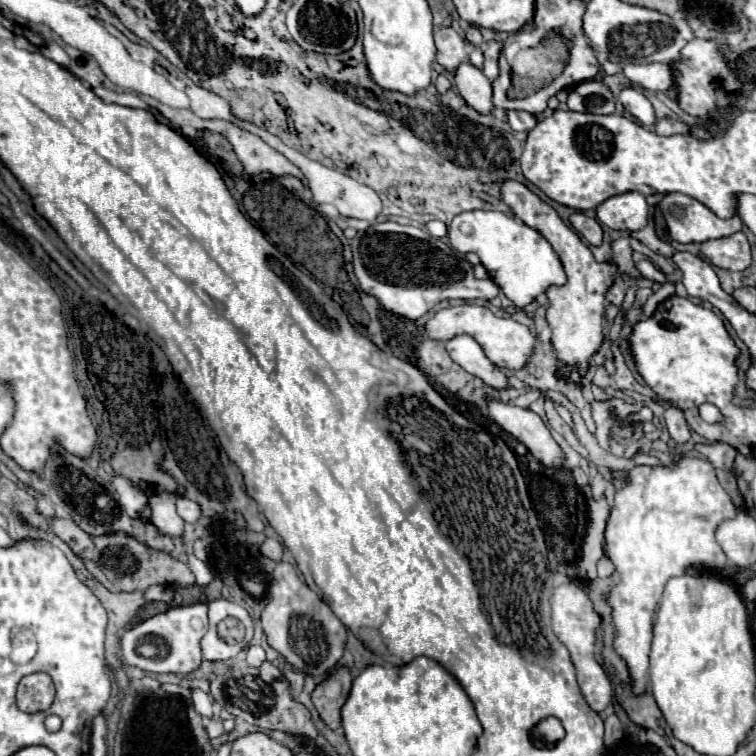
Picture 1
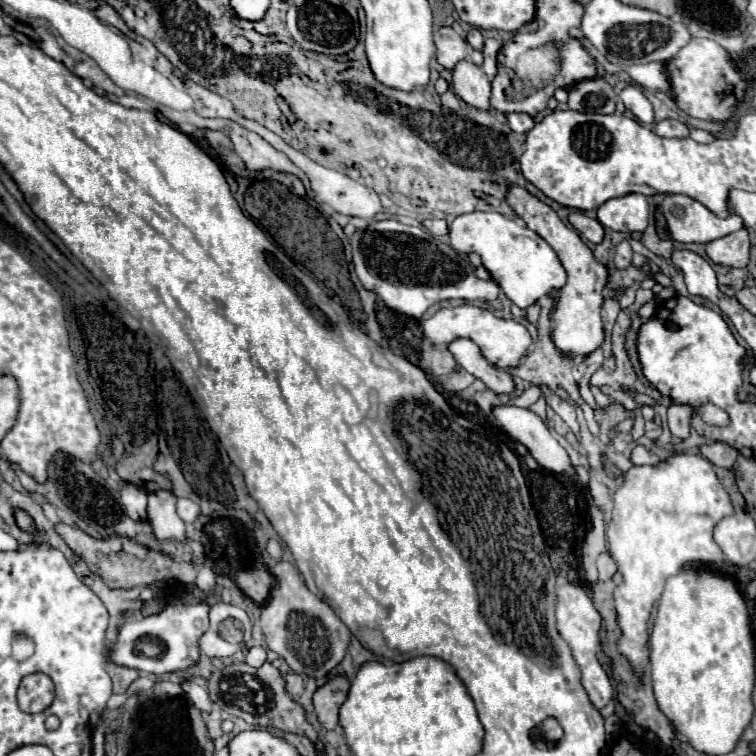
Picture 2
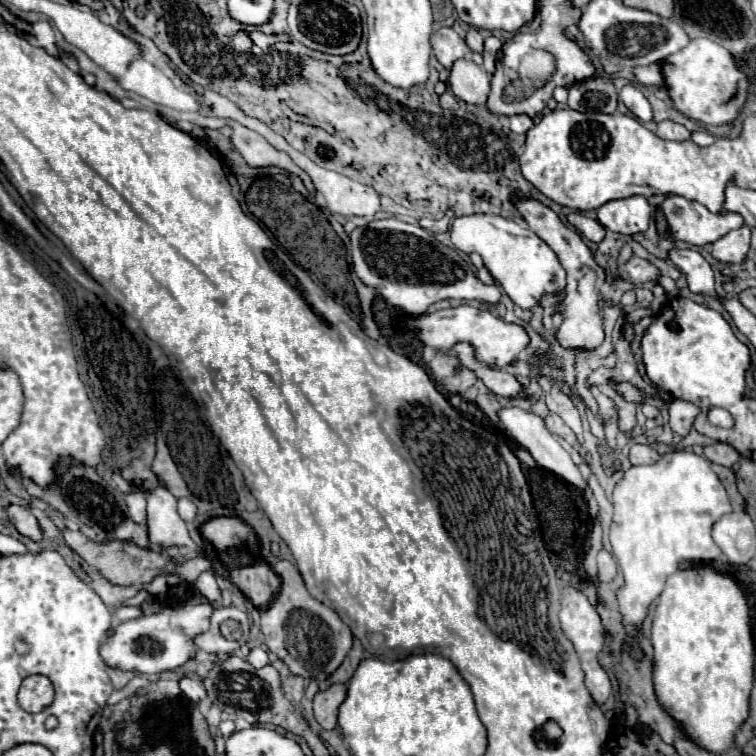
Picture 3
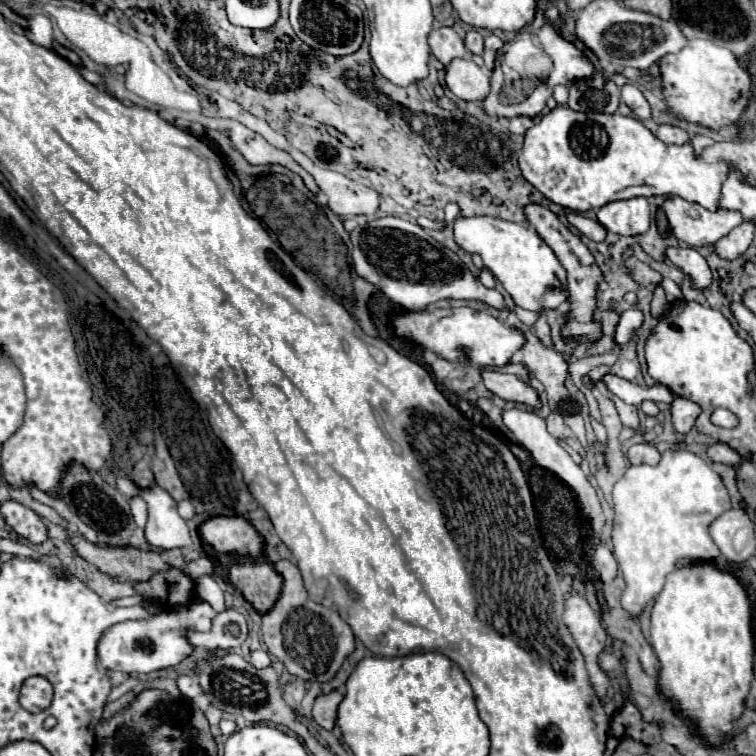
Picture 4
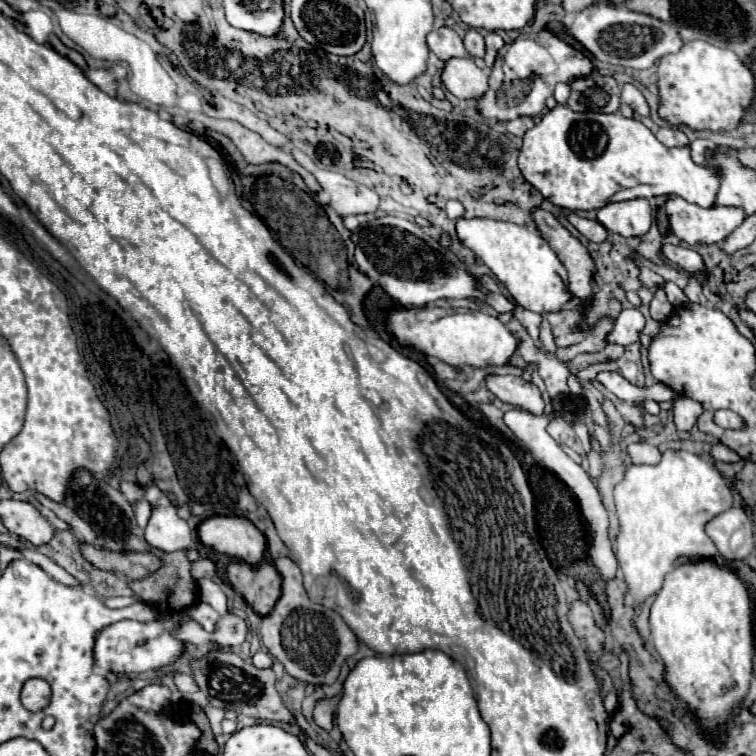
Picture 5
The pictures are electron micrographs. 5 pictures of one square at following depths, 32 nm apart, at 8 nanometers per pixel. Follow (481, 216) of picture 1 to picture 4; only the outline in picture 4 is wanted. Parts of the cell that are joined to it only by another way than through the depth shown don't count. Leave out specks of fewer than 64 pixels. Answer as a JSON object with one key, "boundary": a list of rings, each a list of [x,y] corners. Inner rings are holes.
{"boundary":[[[460,216],[454,222],[454,238],[460,248],[482,256],[484,266],[494,274],[498,282],[502,282],[516,306],[532,312],[542,312],[548,308],[556,310],[562,302],[568,300],[568,292],[564,290],[567,282],[566,270],[552,248],[530,226],[490,216]]]}

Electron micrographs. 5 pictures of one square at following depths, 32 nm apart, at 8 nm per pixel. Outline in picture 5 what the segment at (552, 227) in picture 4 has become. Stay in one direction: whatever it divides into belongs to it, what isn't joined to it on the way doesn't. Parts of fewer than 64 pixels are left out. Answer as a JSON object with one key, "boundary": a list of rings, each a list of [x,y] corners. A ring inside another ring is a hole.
{"boundary":[[[534,210],[534,222],[548,236],[550,246],[556,250],[558,258],[568,270],[568,288],[578,300],[588,300],[592,296],[592,276],[594,264],[586,248],[546,210]]]}

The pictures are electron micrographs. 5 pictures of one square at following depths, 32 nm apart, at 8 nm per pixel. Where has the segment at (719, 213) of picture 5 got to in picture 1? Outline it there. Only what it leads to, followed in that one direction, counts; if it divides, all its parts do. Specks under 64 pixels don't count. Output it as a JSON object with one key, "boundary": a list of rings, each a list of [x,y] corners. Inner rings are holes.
{"boundary":[[[666,194],[660,202],[660,208],[670,238],[682,244],[724,238],[742,230],[740,216],[734,214],[732,218],[722,220],[704,204],[686,194]]]}

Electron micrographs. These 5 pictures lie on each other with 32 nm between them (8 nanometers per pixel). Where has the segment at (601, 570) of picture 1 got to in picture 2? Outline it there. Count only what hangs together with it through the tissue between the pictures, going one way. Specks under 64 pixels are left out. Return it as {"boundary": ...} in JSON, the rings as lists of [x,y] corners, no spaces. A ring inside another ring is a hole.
{"boundary":[[[602,552],[598,556],[598,580],[612,580],[616,574],[616,562],[608,552]]]}

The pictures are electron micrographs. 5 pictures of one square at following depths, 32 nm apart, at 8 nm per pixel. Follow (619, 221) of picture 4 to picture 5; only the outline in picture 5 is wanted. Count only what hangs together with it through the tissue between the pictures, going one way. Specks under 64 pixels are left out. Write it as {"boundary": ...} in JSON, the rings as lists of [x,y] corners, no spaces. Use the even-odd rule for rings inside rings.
{"boundary":[[[636,198],[606,204],[598,212],[598,220],[606,230],[616,232],[624,238],[632,238],[632,236],[644,236],[650,230],[653,214],[646,198]]]}

